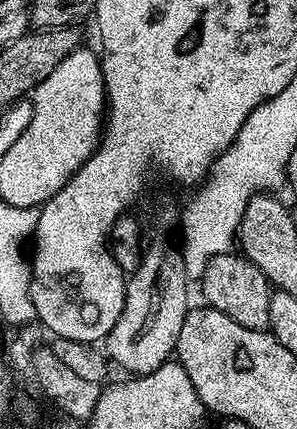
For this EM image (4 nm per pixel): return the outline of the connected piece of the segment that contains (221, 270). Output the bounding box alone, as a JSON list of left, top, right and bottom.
[198,253,273,331]

